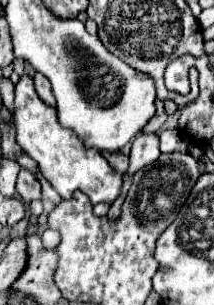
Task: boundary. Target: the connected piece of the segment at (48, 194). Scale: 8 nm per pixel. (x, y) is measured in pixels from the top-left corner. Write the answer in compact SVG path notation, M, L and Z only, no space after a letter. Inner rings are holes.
M37 172L37 178L39 178L39 182L41 182L42 187L42 201L49 201L55 205L58 205L61 201L61 197L57 192L53 189L51 184L41 176L41 172Z

